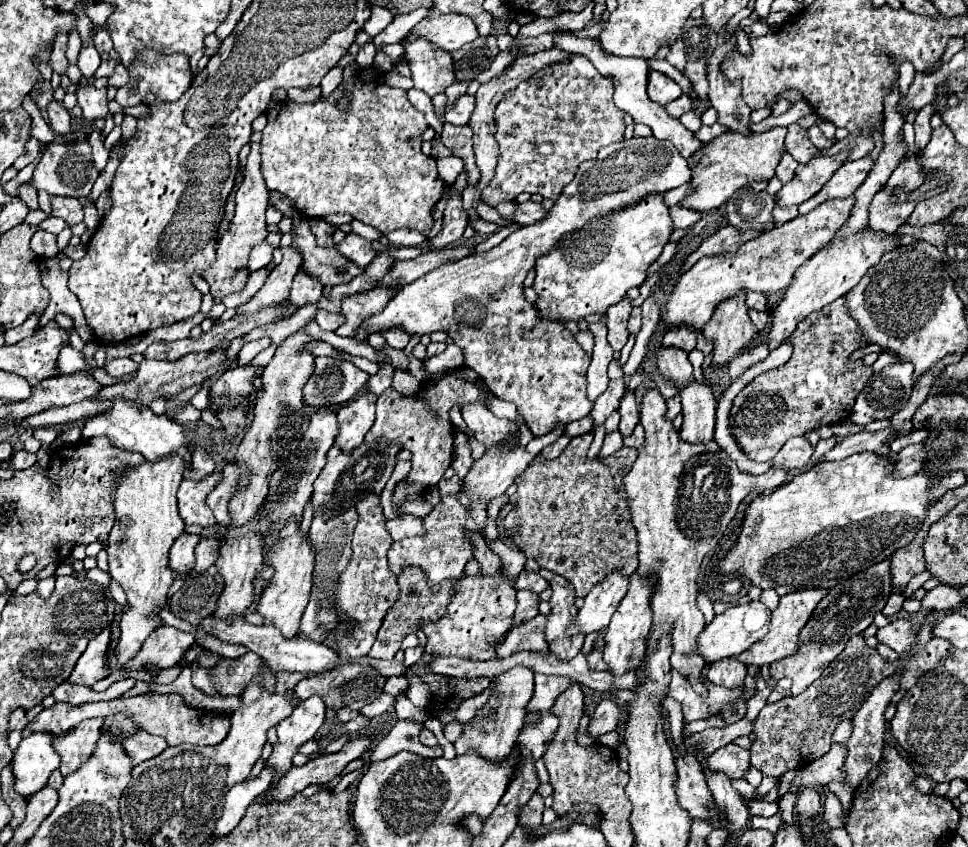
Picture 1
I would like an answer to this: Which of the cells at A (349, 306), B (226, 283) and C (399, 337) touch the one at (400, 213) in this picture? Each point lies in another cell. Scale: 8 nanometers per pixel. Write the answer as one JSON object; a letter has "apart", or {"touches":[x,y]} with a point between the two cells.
{"A":"apart","B":{"touches":[260,167]},"C":"apart"}

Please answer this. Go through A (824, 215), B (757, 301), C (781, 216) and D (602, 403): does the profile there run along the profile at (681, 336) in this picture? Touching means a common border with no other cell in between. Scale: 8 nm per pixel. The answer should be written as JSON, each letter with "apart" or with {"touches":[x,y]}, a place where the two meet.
{"A":{"touches":[683,325]},"B":"apart","C":"apart","D":"apart"}

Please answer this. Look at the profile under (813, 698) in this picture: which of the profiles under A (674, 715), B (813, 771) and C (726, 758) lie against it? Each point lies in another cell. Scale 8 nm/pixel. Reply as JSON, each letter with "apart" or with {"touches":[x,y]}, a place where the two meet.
{"A":{"touches":[683,745]},"B":{"touches":[815,759]},"C":{"touches":[719,747]}}

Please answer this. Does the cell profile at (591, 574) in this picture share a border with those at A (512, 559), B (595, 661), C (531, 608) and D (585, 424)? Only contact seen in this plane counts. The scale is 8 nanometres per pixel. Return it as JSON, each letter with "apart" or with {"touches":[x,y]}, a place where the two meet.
{"A":{"touches":[518,549]},"B":"apart","C":"apart","D":{"touches":[581,433]}}

